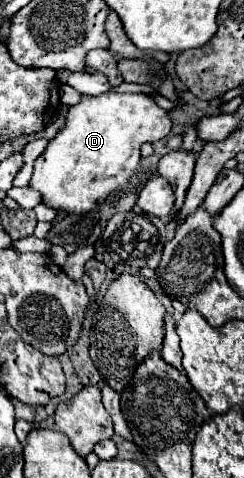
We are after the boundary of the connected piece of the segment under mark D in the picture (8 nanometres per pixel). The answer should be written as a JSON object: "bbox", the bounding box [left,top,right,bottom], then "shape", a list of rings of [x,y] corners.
{"bbox":[29,92,171,214],"shape":[[[105,92],[99,96],[83,96],[79,104],[71,106],[67,114],[65,128],[49,142],[47,150],[35,160],[35,170],[29,182],[31,190],[37,190],[43,198],[43,204],[71,214],[95,212],[105,204],[113,204],[121,192],[131,188],[131,180],[141,172],[141,144],[155,144],[163,140],[171,130],[169,112],[159,108],[145,94],[119,94]]]}

